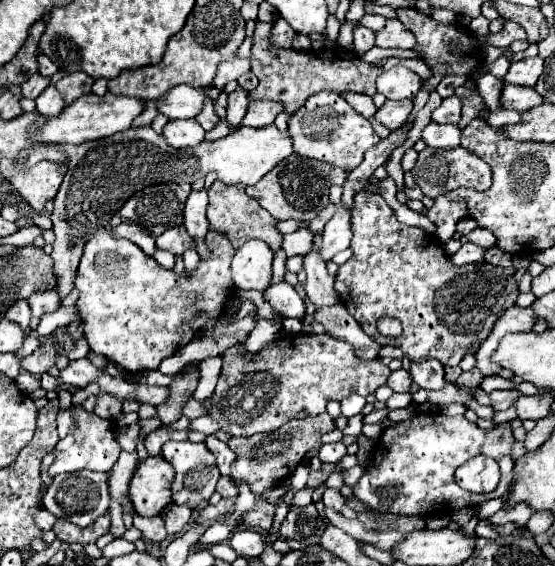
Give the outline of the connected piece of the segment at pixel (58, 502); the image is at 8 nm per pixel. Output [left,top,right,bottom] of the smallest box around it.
[43,470,109,526]

